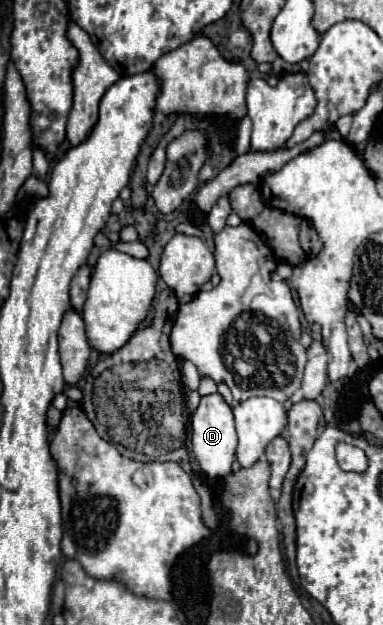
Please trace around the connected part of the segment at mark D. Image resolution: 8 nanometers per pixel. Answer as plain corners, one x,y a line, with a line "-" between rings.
220,393
204,395
200,399
200,405
192,413
192,453
196,461
200,463
202,471
208,477
226,477
230,473
234,451
236,451
236,429
234,429
234,413
232,407
226,403
226,399

